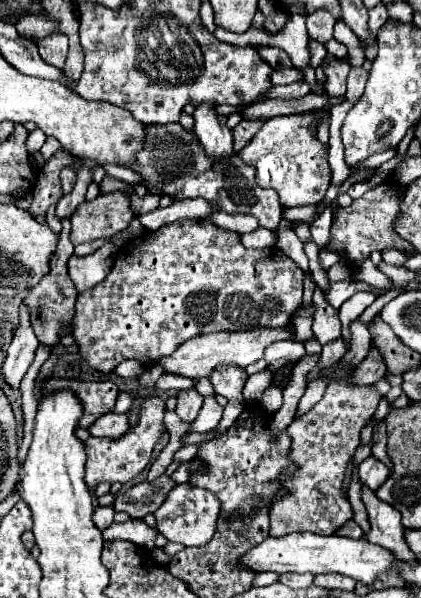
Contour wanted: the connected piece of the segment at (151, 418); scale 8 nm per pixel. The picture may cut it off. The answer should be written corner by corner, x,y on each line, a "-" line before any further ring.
148,398
142,404
142,412
140,418
136,422
136,426
132,426
128,430
128,434
124,434
120,440
108,440
108,438
88,438
86,440
86,484
90,488
94,488
100,482
128,482
132,480
140,470
146,468
146,464
150,462
152,450
156,446
156,442
160,440
162,432
164,432
164,402
160,398

